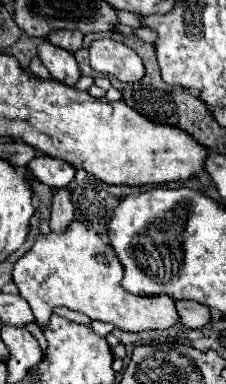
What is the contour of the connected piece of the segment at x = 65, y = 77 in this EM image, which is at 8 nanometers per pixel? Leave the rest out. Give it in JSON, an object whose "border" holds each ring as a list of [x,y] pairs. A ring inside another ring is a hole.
{"border":[[[44,40],[38,46],[38,56],[42,60],[42,64],[50,70],[52,78],[58,82],[64,82],[66,86],[74,86],[80,78],[80,68],[74,60],[74,56],[54,44],[50,44],[48,40]]]}

